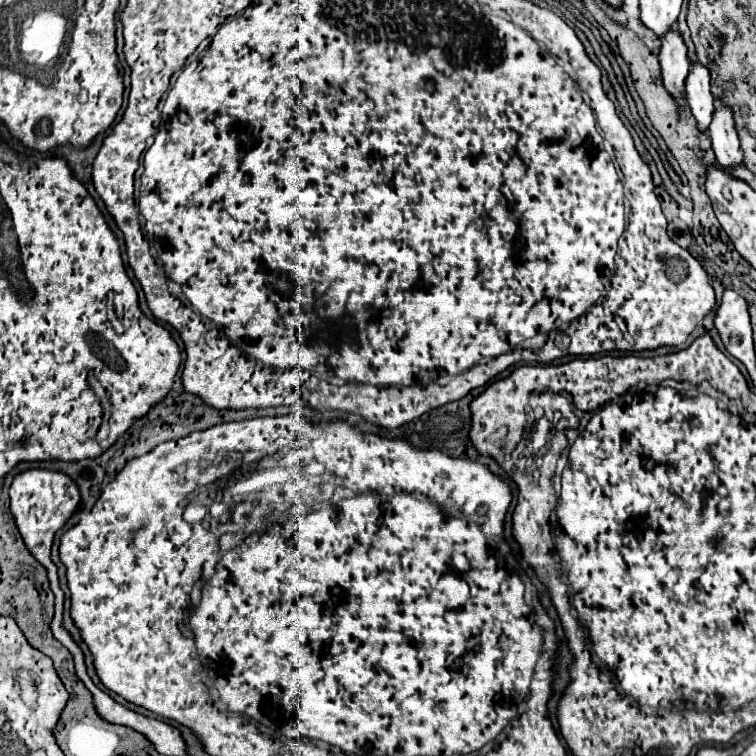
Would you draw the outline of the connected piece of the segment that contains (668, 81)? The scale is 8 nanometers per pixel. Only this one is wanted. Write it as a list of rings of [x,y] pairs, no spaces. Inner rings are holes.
[[[669,31],[661,39],[659,63],[661,63],[661,71],[663,71],[665,89],[669,89],[669,93],[679,103],[683,103],[683,99],[685,99],[683,81],[689,73],[689,57],[687,57],[687,47],[685,47],[679,31]]]

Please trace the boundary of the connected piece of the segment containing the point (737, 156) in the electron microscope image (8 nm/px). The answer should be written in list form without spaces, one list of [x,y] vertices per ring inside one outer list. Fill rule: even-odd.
[[[715,97],[715,111],[709,125],[709,137],[713,141],[713,151],[719,165],[731,169],[733,165],[739,165],[743,161],[733,111],[719,97]]]

